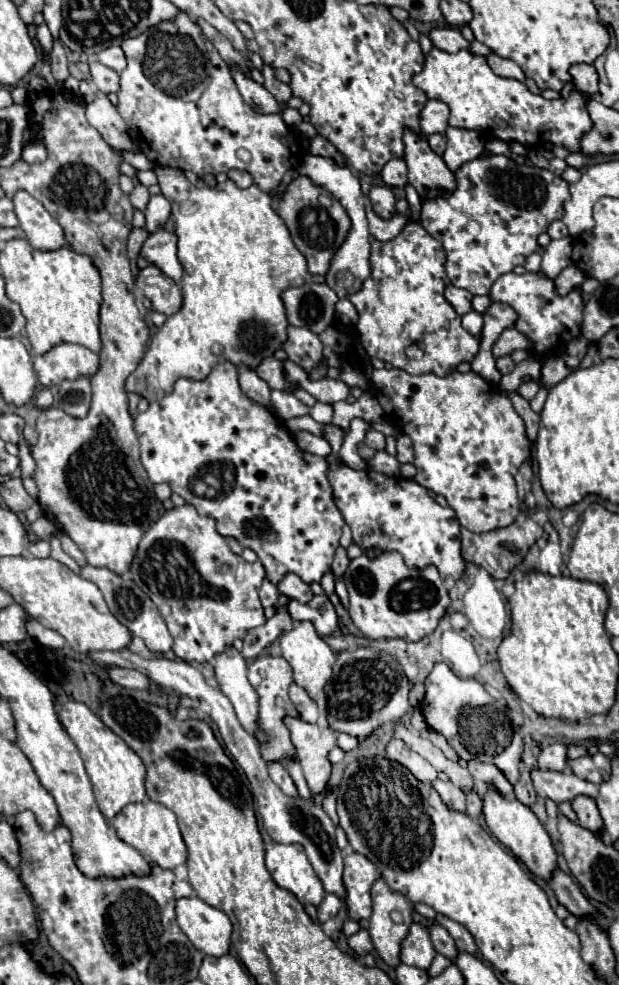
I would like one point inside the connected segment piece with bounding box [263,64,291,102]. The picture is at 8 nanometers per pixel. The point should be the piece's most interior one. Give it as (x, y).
(282, 92)

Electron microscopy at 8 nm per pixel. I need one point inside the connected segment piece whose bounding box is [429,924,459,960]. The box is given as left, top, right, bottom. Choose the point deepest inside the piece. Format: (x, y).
(441, 938)

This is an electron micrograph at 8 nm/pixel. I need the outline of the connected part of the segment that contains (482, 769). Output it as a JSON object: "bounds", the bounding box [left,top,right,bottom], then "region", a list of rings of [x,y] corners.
{"bounds":[467,760,513,796],"region":[[[469,760],[467,768],[469,768],[473,780],[483,782],[483,784],[491,784],[501,794],[505,794],[505,796],[513,796],[513,784],[503,776],[503,772],[495,764],[487,764],[487,762],[479,762],[479,760]]]}

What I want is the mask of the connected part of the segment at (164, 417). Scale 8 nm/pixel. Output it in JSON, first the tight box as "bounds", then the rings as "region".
{"bounds":[135,364,345,584],"region":[[[225,364],[221,368],[213,368],[211,374],[205,378],[205,380],[189,380],[189,378],[181,378],[175,382],[173,386],[173,392],[167,394],[163,400],[159,402],[151,402],[149,410],[143,412],[143,414],[137,414],[135,420],[135,432],[137,432],[137,438],[141,442],[141,464],[145,466],[147,470],[147,476],[153,484],[157,482],[165,482],[171,486],[171,490],[175,494],[179,494],[187,504],[195,506],[197,512],[201,516],[211,516],[215,522],[217,522],[217,532],[221,536],[233,536],[241,546],[245,548],[251,548],[261,564],[265,566],[265,572],[267,572],[267,578],[273,582],[273,584],[279,584],[279,580],[283,580],[285,574],[293,572],[297,576],[301,576],[301,579],[311,584],[313,582],[320,582],[321,578],[329,570],[331,570],[331,560],[335,556],[335,550],[339,546],[339,538],[341,538],[341,528],[345,524],[341,512],[337,510],[335,502],[333,502],[333,494],[331,494],[331,484],[325,476],[327,472],[327,462],[321,458],[321,456],[315,456],[315,454],[307,454],[303,450],[299,450],[299,446],[295,444],[295,440],[291,438],[291,432],[285,430],[285,426],[279,424],[279,420],[267,412],[261,404],[253,402],[251,398],[247,398],[241,388],[239,388],[239,380],[237,380],[237,368],[235,364]]]}

